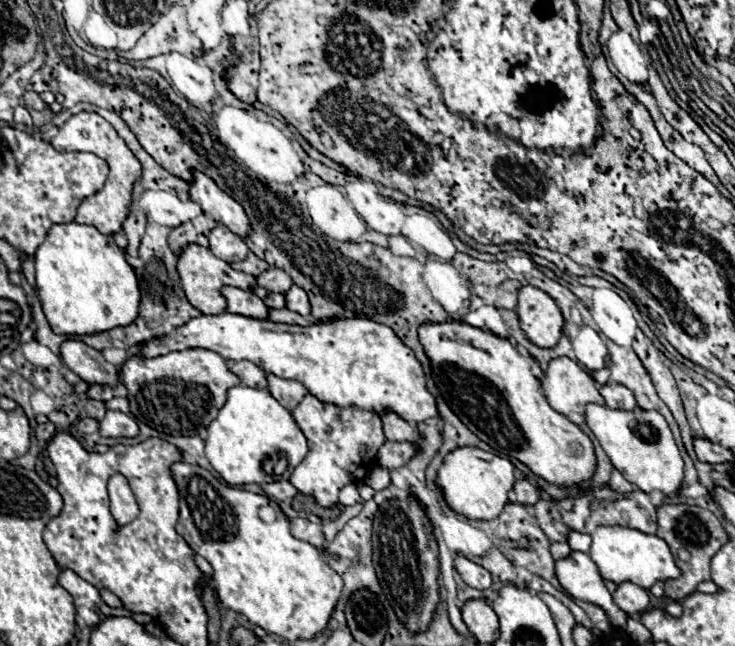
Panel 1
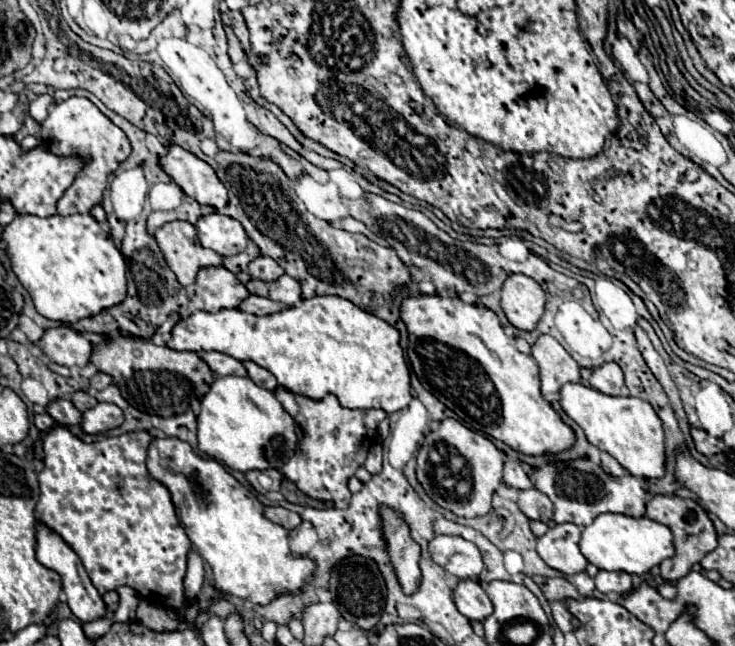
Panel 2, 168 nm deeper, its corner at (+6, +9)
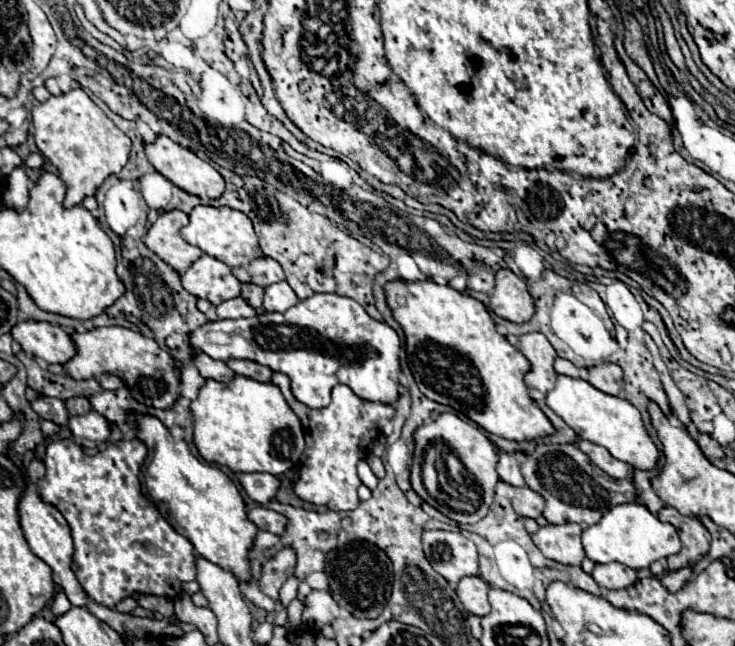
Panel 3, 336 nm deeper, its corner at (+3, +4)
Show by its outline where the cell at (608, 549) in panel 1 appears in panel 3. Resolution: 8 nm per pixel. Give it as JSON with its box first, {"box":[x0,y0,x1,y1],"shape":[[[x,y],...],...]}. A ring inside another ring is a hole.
{"box":[582,504,680,570],"shape":[[[618,504],[610,508],[606,516],[594,526],[588,526],[582,532],[582,546],[586,556],[596,564],[620,562],[634,570],[648,568],[656,560],[664,560],[680,550],[678,530],[672,524],[660,522],[644,504]]]}

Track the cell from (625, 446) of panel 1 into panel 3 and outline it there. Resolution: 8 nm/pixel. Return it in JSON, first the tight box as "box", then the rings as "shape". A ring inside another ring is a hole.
{"box":[546,376,658,470],"shape":[[[556,376],[556,386],[546,394],[546,404],[560,416],[580,438],[604,446],[614,458],[638,470],[652,470],[658,464],[658,448],[650,440],[640,412],[626,400],[596,390],[582,378]]]}

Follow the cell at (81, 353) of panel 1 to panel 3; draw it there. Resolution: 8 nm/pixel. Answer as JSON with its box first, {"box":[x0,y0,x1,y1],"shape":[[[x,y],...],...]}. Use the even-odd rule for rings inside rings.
{"box":[10,320,76,364],"shape":[[[26,320],[12,326],[10,336],[22,346],[22,350],[48,364],[64,364],[76,354],[70,334],[50,322]]]}

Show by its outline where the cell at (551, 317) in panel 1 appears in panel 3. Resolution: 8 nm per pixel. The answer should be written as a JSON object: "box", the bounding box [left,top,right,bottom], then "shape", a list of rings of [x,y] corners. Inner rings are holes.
{"box":[490,268,534,322],"shape":[[[502,268],[496,272],[496,284],[490,296],[490,308],[496,316],[510,322],[526,322],[534,314],[534,298],[528,292],[526,280],[512,270]]]}

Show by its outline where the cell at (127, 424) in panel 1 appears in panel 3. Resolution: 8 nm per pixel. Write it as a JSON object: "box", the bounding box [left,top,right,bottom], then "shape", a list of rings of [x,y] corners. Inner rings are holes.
{"box":[68,412,110,446],"shape":[[[88,412],[84,416],[74,416],[68,420],[68,430],[78,446],[100,444],[106,442],[110,436],[110,424],[98,412]]]}

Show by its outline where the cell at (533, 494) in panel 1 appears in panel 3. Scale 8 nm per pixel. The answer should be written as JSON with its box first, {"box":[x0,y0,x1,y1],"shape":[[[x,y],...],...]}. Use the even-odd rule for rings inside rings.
{"box":[496,452,526,486],"shape":[[[500,452],[500,454],[498,454],[496,470],[498,470],[500,480],[504,480],[504,482],[508,482],[508,484],[512,484],[512,486],[524,486],[524,484],[526,484],[524,478],[522,478],[522,474],[520,474],[518,462],[516,462],[510,454],[506,454],[506,452]]]}

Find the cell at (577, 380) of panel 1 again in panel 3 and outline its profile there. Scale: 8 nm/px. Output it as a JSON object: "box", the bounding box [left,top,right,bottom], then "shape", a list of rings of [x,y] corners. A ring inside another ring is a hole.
{"box":[514,332,556,392],"shape":[[[540,332],[522,334],[514,342],[514,346],[528,358],[530,370],[524,374],[524,382],[528,388],[536,388],[540,392],[550,392],[556,382],[554,358],[556,350],[548,342],[548,338]]]}

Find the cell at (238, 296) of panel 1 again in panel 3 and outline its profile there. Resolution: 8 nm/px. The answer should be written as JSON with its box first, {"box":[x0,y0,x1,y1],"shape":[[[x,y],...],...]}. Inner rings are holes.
{"box":[180,254,240,306],"shape":[[[202,254],[200,260],[188,268],[188,272],[180,274],[180,280],[190,294],[208,298],[214,306],[228,298],[240,296],[240,282],[232,274],[232,268],[206,254]]]}

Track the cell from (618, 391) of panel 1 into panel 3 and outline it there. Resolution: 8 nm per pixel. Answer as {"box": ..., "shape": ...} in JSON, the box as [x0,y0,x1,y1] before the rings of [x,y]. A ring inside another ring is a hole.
{"box":[588,364,624,396],"shape":[[[600,364],[588,368],[588,382],[612,396],[622,396],[622,386],[624,386],[624,374],[618,364]]]}

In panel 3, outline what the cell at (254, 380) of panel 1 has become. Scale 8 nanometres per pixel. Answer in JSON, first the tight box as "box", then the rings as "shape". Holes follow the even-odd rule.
{"box":[194,352,234,382],"shape":[[[198,352],[194,356],[194,366],[200,370],[200,374],[204,378],[210,378],[210,380],[218,380],[218,382],[228,382],[232,380],[234,372],[226,366],[226,362],[222,360],[212,360],[208,354],[204,352]]]}

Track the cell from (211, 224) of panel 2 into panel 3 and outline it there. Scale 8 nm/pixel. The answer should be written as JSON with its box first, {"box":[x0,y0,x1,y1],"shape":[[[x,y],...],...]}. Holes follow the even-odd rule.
{"box":[180,206,258,268],"shape":[[[196,206],[188,214],[188,224],[180,228],[182,238],[200,248],[204,254],[228,264],[230,268],[234,266],[248,266],[256,256],[258,256],[258,236],[254,232],[252,220],[244,216],[240,210],[228,208],[228,206]]]}

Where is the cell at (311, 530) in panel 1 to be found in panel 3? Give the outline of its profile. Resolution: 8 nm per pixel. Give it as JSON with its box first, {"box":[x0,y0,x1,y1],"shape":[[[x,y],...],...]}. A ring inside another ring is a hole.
{"box":[248,506,286,534],"shape":[[[256,506],[248,510],[248,520],[254,522],[260,530],[268,530],[272,534],[282,534],[286,526],[286,518],[274,510],[268,510],[264,506]]]}

